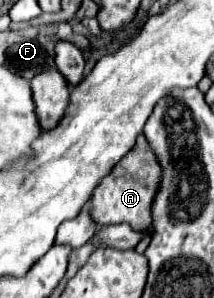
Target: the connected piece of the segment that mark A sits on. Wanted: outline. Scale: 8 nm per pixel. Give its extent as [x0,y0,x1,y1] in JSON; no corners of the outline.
[91,134,161,230]

